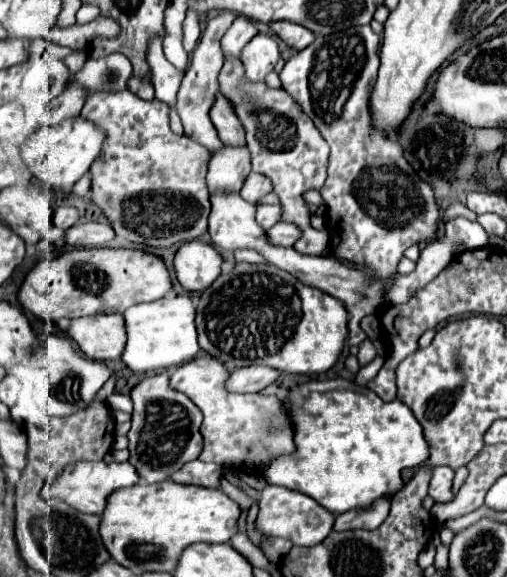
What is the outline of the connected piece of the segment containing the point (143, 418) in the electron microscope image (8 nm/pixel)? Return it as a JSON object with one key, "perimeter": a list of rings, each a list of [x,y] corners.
{"perimeter":[[[168,373],[142,379],[130,393],[134,401],[132,429],[128,431],[130,463],[146,483],[160,483],[170,479],[182,465],[194,461],[202,451],[202,415],[194,403],[168,385]]]}

